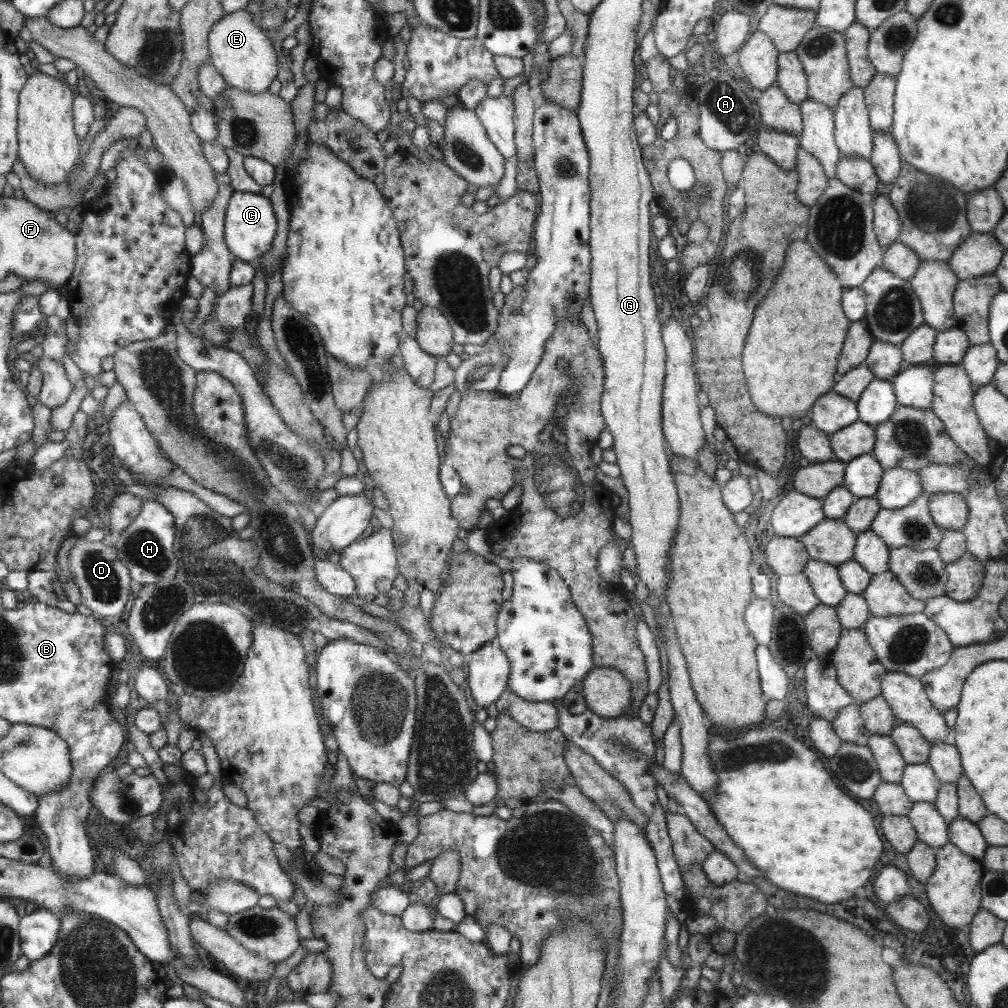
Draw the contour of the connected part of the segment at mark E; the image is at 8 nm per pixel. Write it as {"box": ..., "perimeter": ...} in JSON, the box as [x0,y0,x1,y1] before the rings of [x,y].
{"box":[209,9,279,94],"perimeter":[[[245,9],[225,14],[209,34],[211,63],[220,71],[228,86],[242,91],[262,94],[270,89],[279,71],[276,50],[267,33],[254,22]]]}

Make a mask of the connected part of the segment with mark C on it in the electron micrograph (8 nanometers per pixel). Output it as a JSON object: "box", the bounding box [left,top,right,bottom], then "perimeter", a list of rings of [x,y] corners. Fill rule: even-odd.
{"box":[224,191,278,264],"perimeter":[[[233,191],[225,212],[224,240],[234,259],[254,264],[270,248],[278,230],[271,200],[260,193]]]}

